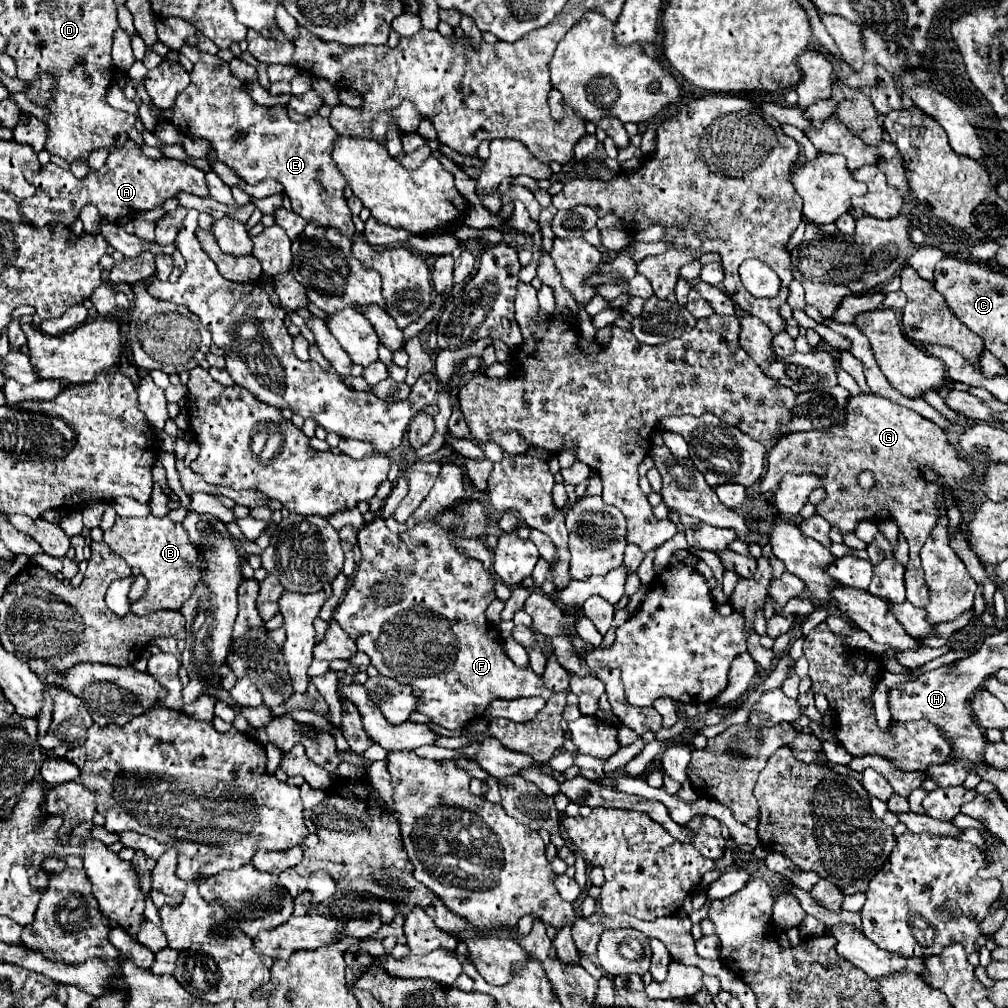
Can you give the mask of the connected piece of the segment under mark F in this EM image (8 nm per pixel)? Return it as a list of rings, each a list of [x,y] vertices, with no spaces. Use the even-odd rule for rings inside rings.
[[[460,499],[460,505],[452,513],[440,513],[440,521],[424,521],[404,533],[392,533],[384,517],[376,517],[372,523],[360,529],[358,547],[362,561],[354,581],[350,581],[344,599],[334,611],[334,619],[356,639],[360,651],[364,651],[380,675],[398,679],[406,677],[412,685],[414,697],[422,703],[416,711],[428,715],[434,723],[446,729],[460,729],[468,721],[482,717],[486,707],[494,699],[520,699],[520,697],[544,697],[552,693],[544,687],[542,675],[536,675],[530,667],[518,669],[502,649],[500,633],[494,629],[484,611],[494,595],[494,585],[488,579],[482,561],[460,553],[450,539],[472,539],[484,535],[490,523],[488,507],[478,499]]]

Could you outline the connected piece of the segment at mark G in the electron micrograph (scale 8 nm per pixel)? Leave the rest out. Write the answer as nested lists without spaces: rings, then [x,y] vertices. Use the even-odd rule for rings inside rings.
[[[876,393],[850,397],[846,421],[844,425],[836,425],[836,429],[790,433],[784,441],[778,441],[768,453],[768,473],[760,483],[760,491],[774,491],[784,473],[822,475],[822,487],[828,497],[818,505],[818,515],[822,515],[830,525],[836,525],[842,535],[856,533],[860,521],[882,521],[890,517],[896,521],[900,533],[910,545],[904,583],[906,599],[914,607],[928,605],[928,585],[924,585],[920,549],[928,539],[932,525],[936,525],[936,517],[940,517],[940,507],[946,509],[944,491],[948,491],[954,501],[960,499],[970,507],[978,505],[972,491],[960,489],[960,483],[974,481],[974,467],[958,455],[946,433],[916,411]],[[926,467],[938,475],[940,485],[924,479]],[[862,471],[872,471],[876,475],[876,489],[860,489],[858,475]]]

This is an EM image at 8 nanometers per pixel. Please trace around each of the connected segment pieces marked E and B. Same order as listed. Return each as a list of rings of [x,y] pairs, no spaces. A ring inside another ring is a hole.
[[[200,53],[200,61],[194,65],[190,81],[190,85],[166,111],[150,111],[150,107],[142,103],[140,119],[148,131],[154,131],[158,117],[164,117],[186,135],[210,139],[218,159],[246,183],[254,185],[266,177],[276,179],[284,185],[286,195],[292,199],[294,213],[306,221],[316,221],[320,227],[334,227],[344,233],[344,237],[354,237],[356,229],[344,199],[346,179],[340,175],[330,157],[332,141],[338,133],[326,117],[314,115],[304,123],[294,123],[288,119],[286,107],[282,105],[256,105],[240,87],[240,79],[230,73],[228,63],[218,55]]]
[[[116,517],[116,523],[112,529],[104,531],[104,541],[110,545],[110,549],[120,555],[130,567],[138,567],[142,575],[148,579],[148,591],[146,595],[132,605],[132,613],[136,615],[146,615],[150,611],[160,611],[160,609],[180,609],[182,603],[192,595],[194,587],[194,571],[204,569],[206,565],[200,561],[198,549],[188,541],[188,535],[180,523],[174,523],[170,517]]]

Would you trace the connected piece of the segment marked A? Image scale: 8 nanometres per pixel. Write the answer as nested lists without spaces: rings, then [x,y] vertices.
[[[128,139],[124,147],[110,151],[110,157],[106,159],[104,167],[78,179],[69,170],[60,169],[54,163],[42,166],[40,173],[26,171],[26,180],[35,186],[36,192],[32,197],[20,201],[20,211],[24,219],[34,227],[44,227],[50,223],[62,223],[70,225],[80,213],[80,209],[86,203],[94,203],[102,217],[108,217],[110,221],[116,221],[118,215],[132,217],[138,211],[154,209],[162,205],[166,199],[174,197],[178,189],[194,193],[194,195],[208,195],[208,187],[204,181],[204,173],[188,163],[176,161],[176,159],[150,159],[142,155],[140,147]]]

